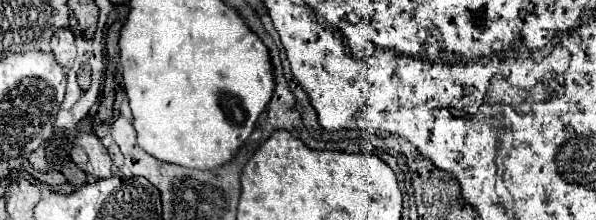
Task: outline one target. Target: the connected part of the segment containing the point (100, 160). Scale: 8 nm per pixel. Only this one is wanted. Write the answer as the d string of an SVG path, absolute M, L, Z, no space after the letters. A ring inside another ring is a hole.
M80 132L74 138L74 146L72 146L70 154L72 154L72 160L76 162L76 166L80 170L88 172L92 178L98 180L98 178L112 176L110 154L96 134Z

